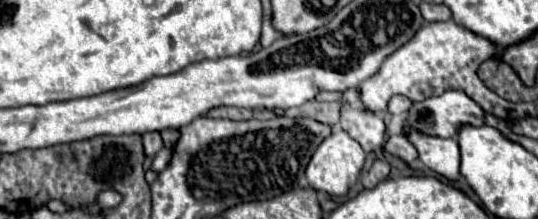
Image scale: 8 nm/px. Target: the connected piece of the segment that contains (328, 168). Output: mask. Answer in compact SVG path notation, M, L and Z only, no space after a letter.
M336 131L318 145L316 153L312 155L306 167L306 179L316 191L326 191L328 195L342 197L348 193L350 187L356 185L360 171L364 167L364 161L366 161L366 153L360 147L360 143L354 141L350 135L346 135L346 131Z

